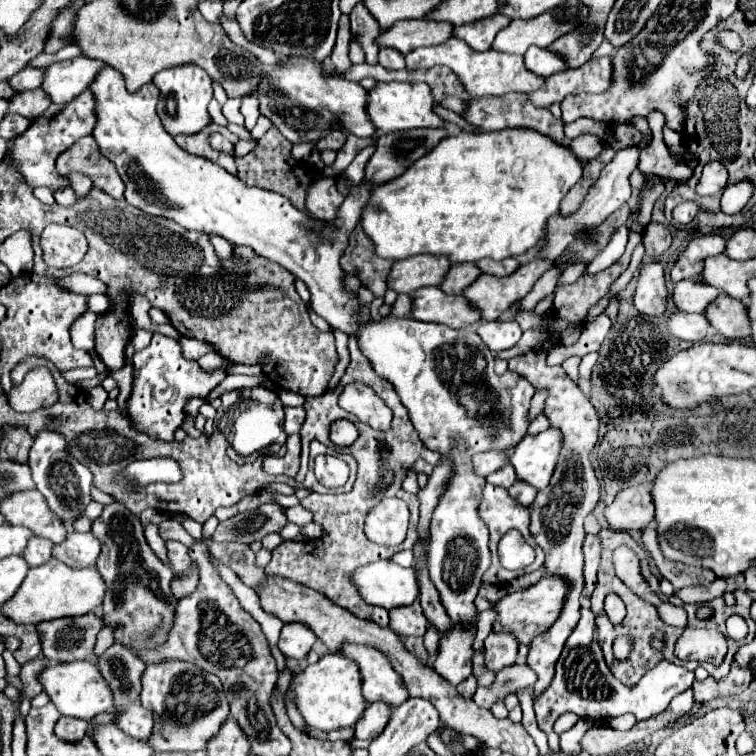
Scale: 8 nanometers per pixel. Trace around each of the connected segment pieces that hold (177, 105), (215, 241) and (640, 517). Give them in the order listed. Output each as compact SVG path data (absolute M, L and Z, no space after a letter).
M182 64L180 68L166 68L164 72L156 74L156 80L152 80L160 88L160 104L158 104L158 116L164 124L164 128L174 134L194 134L200 132L204 126L212 122L208 114L208 102L212 100L212 78L202 70L196 68L196 64Z
M210 236L210 242L212 242L212 246L214 246L214 250L216 250L216 254L218 254L218 258L220 258L222 262L228 260L228 258L232 256L232 246L230 246L224 238Z
M632 486L616 494L614 502L606 506L604 516L612 530L628 532L642 530L654 520L654 506L650 488Z

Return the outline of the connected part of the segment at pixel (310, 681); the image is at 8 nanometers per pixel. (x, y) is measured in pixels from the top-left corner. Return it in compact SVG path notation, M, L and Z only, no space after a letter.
M326 654L316 664L308 664L300 674L296 674L290 682L290 690L294 692L294 704L308 726L318 730L338 730L338 728L354 728L356 720L360 720L366 700L360 692L360 668L340 656L340 654Z

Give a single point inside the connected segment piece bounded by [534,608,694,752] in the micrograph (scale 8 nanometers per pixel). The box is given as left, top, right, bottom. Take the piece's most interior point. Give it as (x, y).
(583, 684)

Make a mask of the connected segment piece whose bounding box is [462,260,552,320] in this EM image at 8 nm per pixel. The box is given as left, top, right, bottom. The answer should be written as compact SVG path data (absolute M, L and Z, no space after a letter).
M532 260L504 278L480 274L472 286L464 288L462 296L470 306L480 310L484 320L498 320L500 314L530 292L534 282L548 268L552 268L548 260Z

